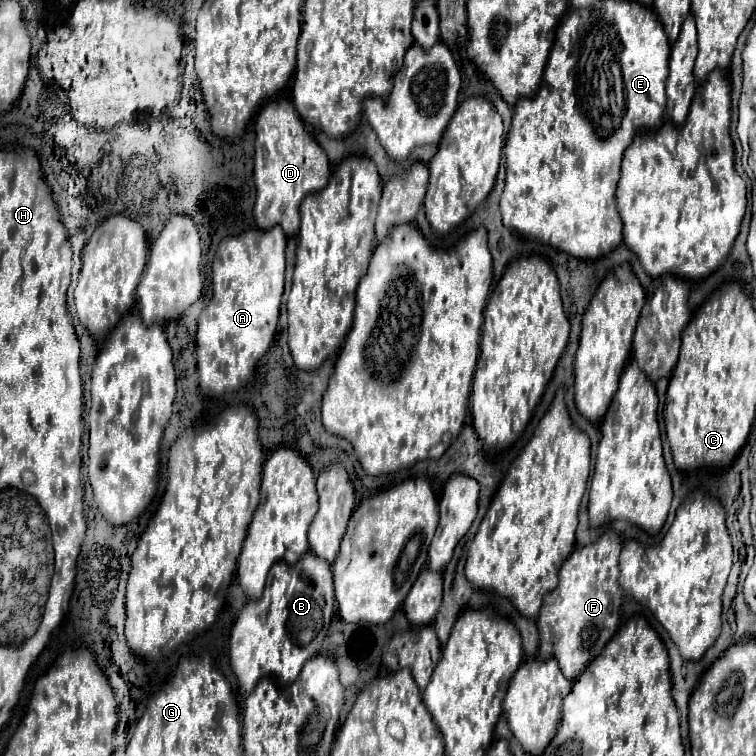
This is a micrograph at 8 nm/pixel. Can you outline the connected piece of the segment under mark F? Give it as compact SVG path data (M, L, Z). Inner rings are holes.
M608 530L596 542L576 548L558 572L558 586L544 598L538 616L540 630L540 658L556 656L562 674L568 680L580 676L580 670L600 654L608 638L618 628L622 588L618 584L618 554L622 538Z

